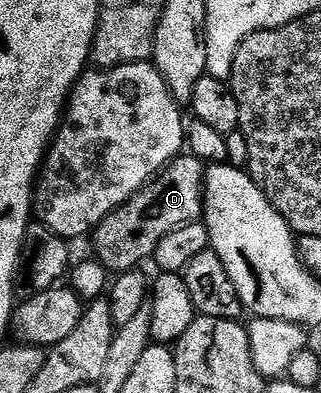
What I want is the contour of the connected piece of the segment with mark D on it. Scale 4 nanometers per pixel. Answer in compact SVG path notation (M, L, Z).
M190 153L180 154L171 160L150 183L125 205L121 205L105 221L95 227L89 242L95 246L94 258L98 259L108 272L122 273L136 270L154 256L161 237L181 229L181 225L197 223L203 217L203 176L205 164Z

